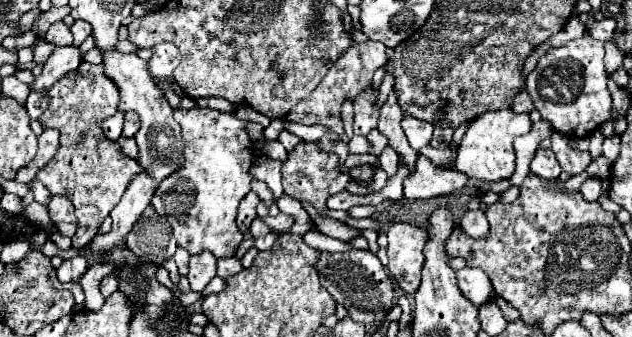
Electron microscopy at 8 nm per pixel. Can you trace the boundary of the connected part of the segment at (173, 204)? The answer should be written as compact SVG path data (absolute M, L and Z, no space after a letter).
M199 107L175 109L173 119L181 125L181 137L185 141L183 163L159 183L151 203L167 217L177 245L187 249L189 255L209 249L217 259L231 257L243 241L243 233L235 225L237 207L251 191L251 181L255 179L249 173L255 147L245 121L231 113Z

